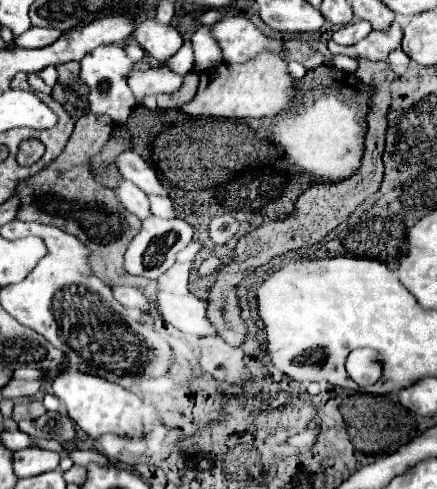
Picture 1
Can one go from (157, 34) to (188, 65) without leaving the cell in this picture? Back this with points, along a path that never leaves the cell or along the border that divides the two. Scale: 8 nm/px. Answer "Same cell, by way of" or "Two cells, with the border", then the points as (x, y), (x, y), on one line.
Two cells, with the border (166, 64), (180, 50), (180, 47), (182, 47), (184, 41)

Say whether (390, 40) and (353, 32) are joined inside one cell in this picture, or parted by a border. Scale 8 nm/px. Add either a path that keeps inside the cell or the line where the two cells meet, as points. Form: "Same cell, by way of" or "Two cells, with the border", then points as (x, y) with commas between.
Two cells, with the border (331, 39), (338, 43), (338, 45), (355, 45), (362, 41), (364, 37), (367, 37), (373, 28)

